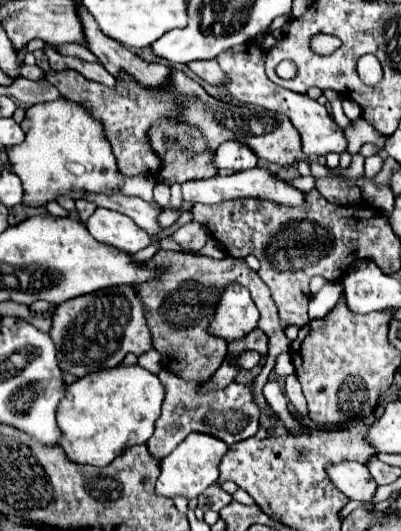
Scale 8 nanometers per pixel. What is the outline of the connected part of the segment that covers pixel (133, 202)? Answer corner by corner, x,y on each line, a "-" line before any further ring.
88,193
86,199
96,203
98,207
120,211
120,213
132,217
136,221
136,225
142,227
152,237
160,235
164,231
164,227
158,223
158,215
162,213
160,205
152,205
152,203
146,203
146,201
136,199
136,197
128,197
128,195
94,195
94,193

